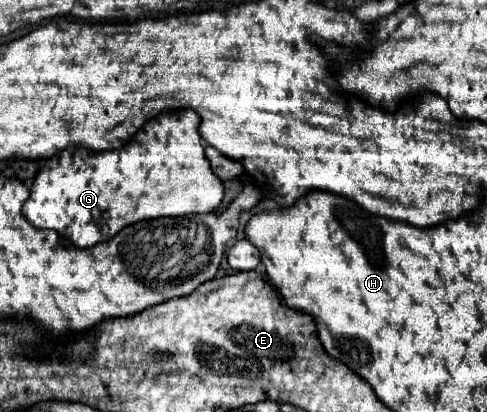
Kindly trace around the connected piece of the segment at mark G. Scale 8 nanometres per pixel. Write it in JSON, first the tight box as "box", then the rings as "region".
{"box":[23,108,223,248],"region":[[[189,108],[161,112],[145,123],[143,131],[147,140],[133,138],[119,150],[91,152],[87,148],[65,148],[57,156],[43,160],[35,176],[31,196],[23,206],[27,220],[35,228],[59,232],[77,248],[91,248],[103,240],[111,240],[109,236],[115,236],[119,230],[139,220],[215,212],[223,200],[223,184],[207,164],[207,156],[199,138],[199,116],[195,116],[195,112]]]}

